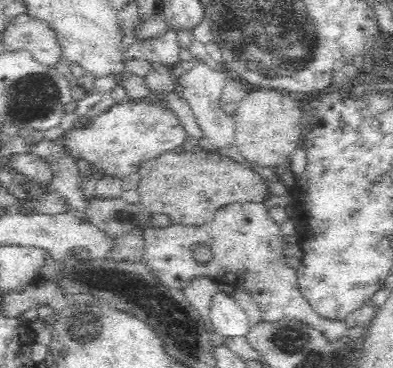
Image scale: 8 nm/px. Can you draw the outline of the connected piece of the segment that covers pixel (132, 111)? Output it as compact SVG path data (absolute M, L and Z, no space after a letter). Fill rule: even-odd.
M125 99L106 112L93 116L86 128L71 130L66 142L75 158L80 156L90 161L101 161L101 166L107 174L124 178L128 174L138 172L145 159L156 158L163 152L183 146L187 136L181 120L167 104Z

